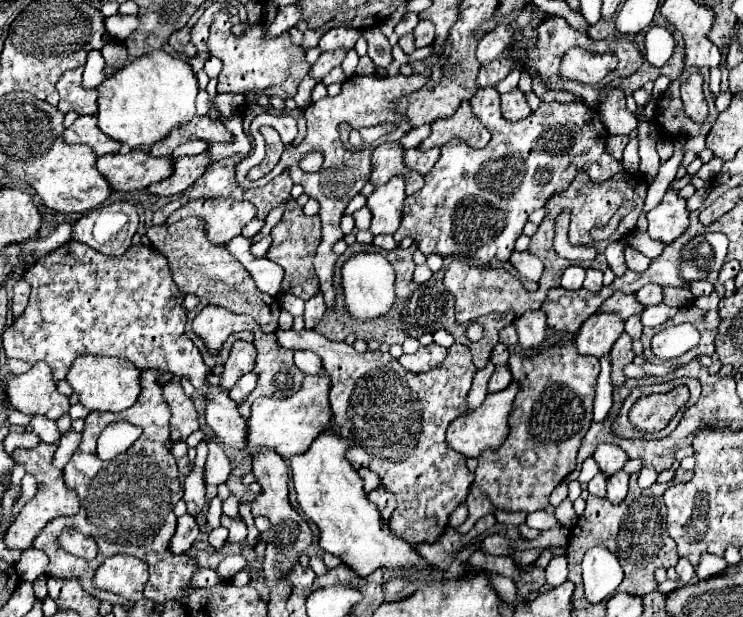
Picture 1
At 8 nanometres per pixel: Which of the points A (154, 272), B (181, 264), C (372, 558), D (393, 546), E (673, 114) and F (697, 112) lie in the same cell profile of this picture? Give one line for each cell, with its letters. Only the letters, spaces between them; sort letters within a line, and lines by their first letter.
A
B
C D
E
F

